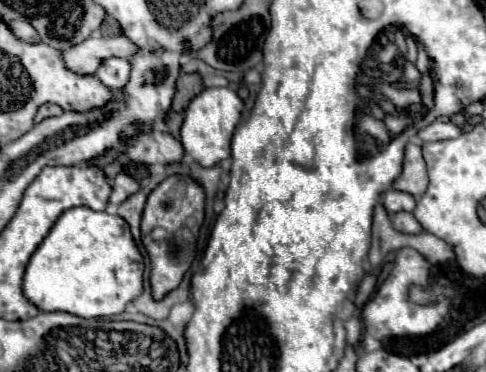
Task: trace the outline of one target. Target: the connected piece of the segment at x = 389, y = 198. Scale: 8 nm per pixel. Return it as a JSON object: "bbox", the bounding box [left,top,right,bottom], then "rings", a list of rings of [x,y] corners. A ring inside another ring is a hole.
{"bbox":[381,190,415,214],"rings":[[[387,190],[381,198],[383,208],[389,214],[397,214],[397,212],[413,212],[415,208],[415,198],[411,194],[399,192],[399,190]]]}

